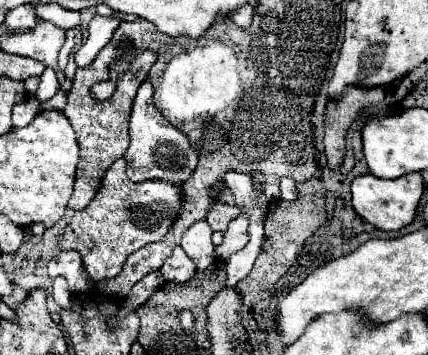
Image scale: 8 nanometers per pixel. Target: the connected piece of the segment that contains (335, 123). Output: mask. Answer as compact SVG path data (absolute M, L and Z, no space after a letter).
M348 85L338 99L330 99L326 103L326 135L324 135L324 153L328 159L328 165L336 169L340 161L344 159L346 151L346 133L354 117L360 109L380 103L384 99L384 87L354 87Z

